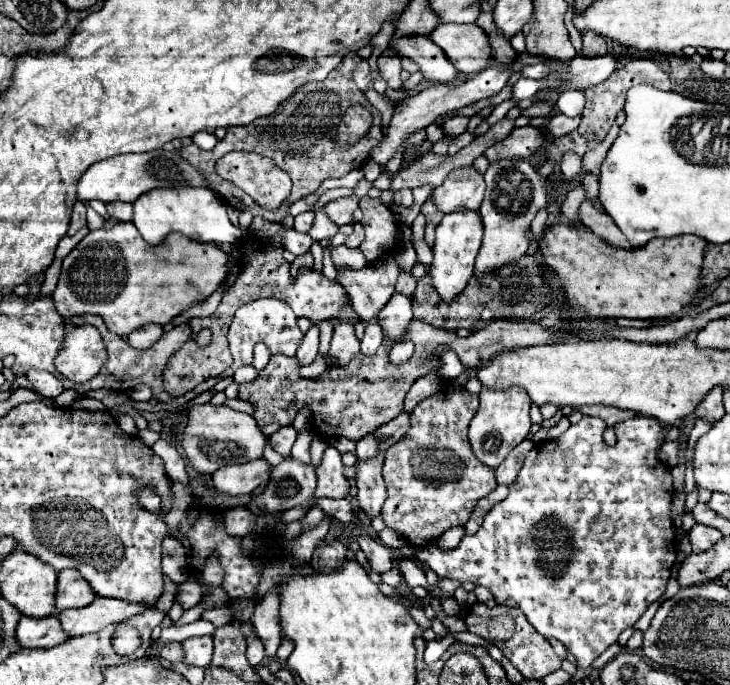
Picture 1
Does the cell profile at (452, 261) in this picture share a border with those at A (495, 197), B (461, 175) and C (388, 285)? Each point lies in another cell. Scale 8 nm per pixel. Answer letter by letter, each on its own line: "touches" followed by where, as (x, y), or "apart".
A: touches (481, 240)
B: touches (460, 209)
C: apart

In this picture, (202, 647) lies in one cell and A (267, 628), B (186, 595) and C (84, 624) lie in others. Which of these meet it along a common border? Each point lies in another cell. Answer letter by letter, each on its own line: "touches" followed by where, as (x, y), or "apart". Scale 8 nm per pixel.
A: apart
B: apart
C: apart

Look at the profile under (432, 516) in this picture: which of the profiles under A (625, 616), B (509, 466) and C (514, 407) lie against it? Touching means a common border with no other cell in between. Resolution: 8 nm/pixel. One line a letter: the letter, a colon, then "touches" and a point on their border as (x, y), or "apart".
A: touches (424, 545)
B: touches (495, 476)
C: touches (469, 440)

